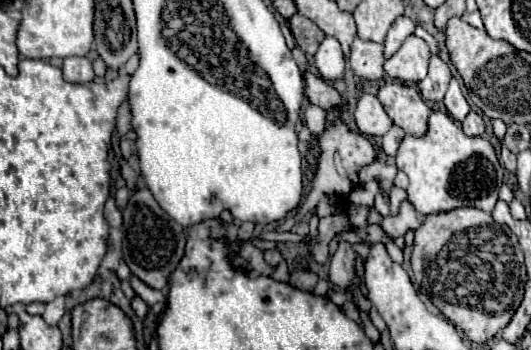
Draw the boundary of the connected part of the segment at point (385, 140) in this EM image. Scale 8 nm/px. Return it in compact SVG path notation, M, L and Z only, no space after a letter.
M392 125L392 129L382 137L382 149L384 149L384 153L390 155L390 157L394 157L396 151L398 151L400 141L404 139L404 135L406 135L406 133L404 133L400 127Z

